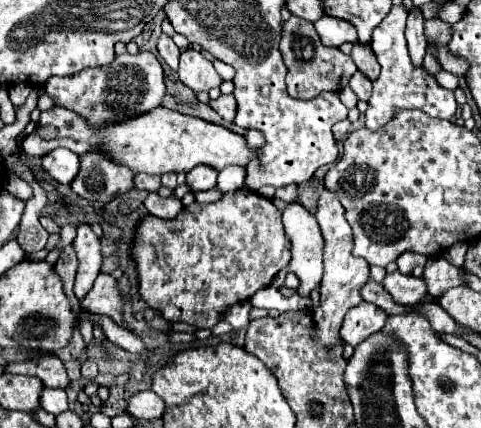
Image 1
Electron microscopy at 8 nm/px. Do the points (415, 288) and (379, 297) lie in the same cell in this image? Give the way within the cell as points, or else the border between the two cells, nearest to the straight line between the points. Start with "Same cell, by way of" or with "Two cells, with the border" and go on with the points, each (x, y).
Two cells, with the border (381, 283), (383, 289), (387, 290), (388, 296), (391, 296), (395, 303), (404, 306), (412, 306), (414, 308)

